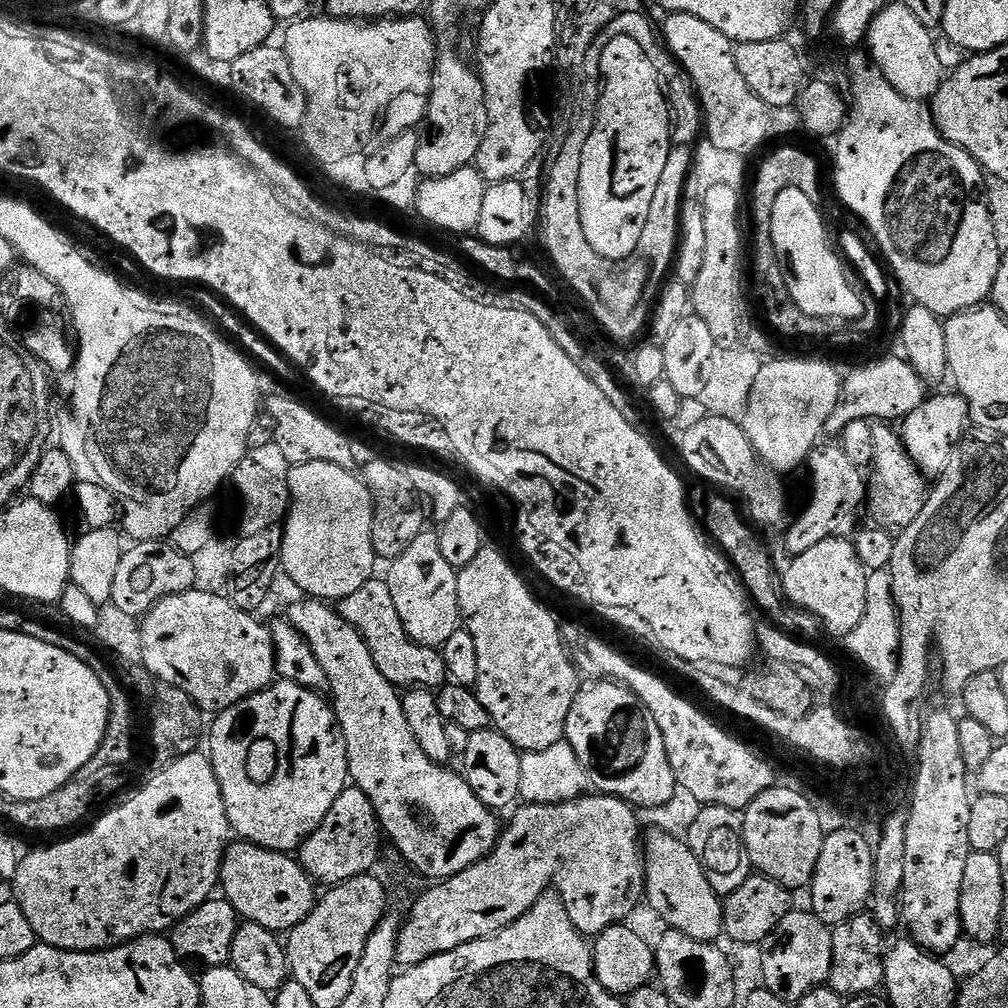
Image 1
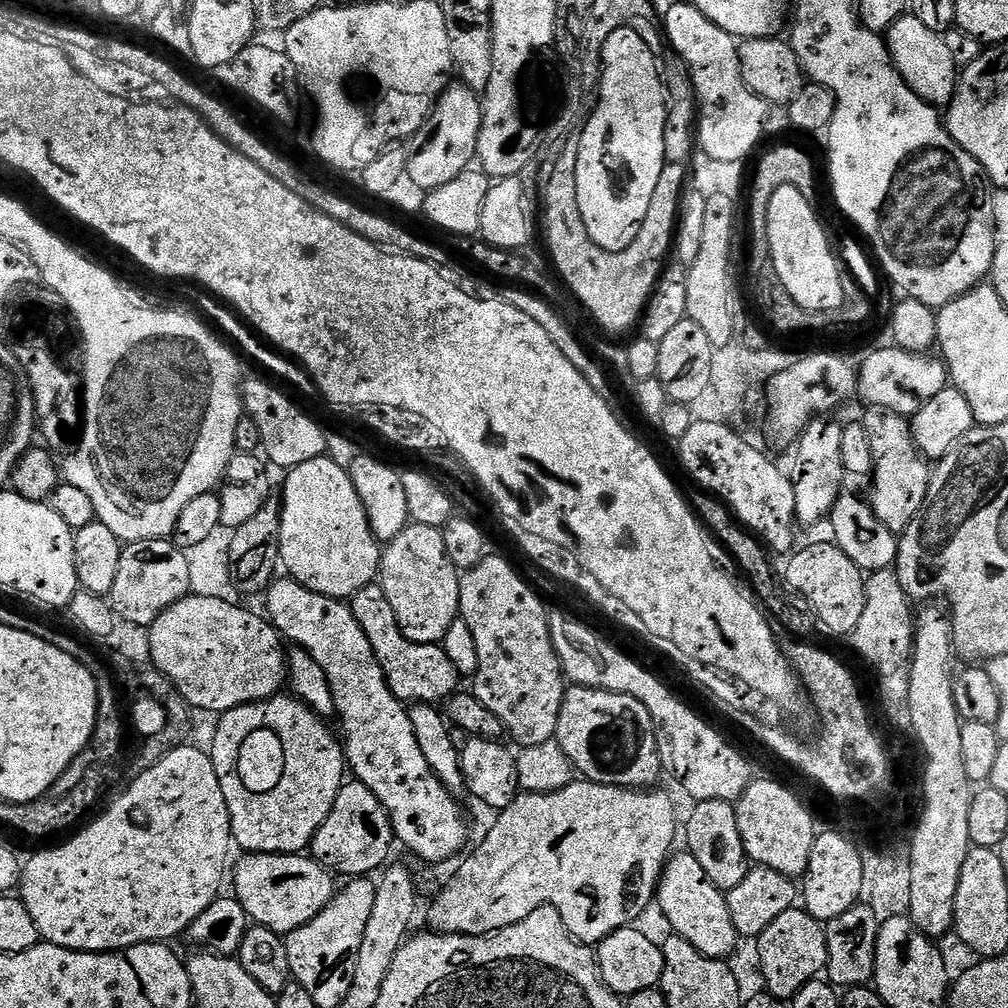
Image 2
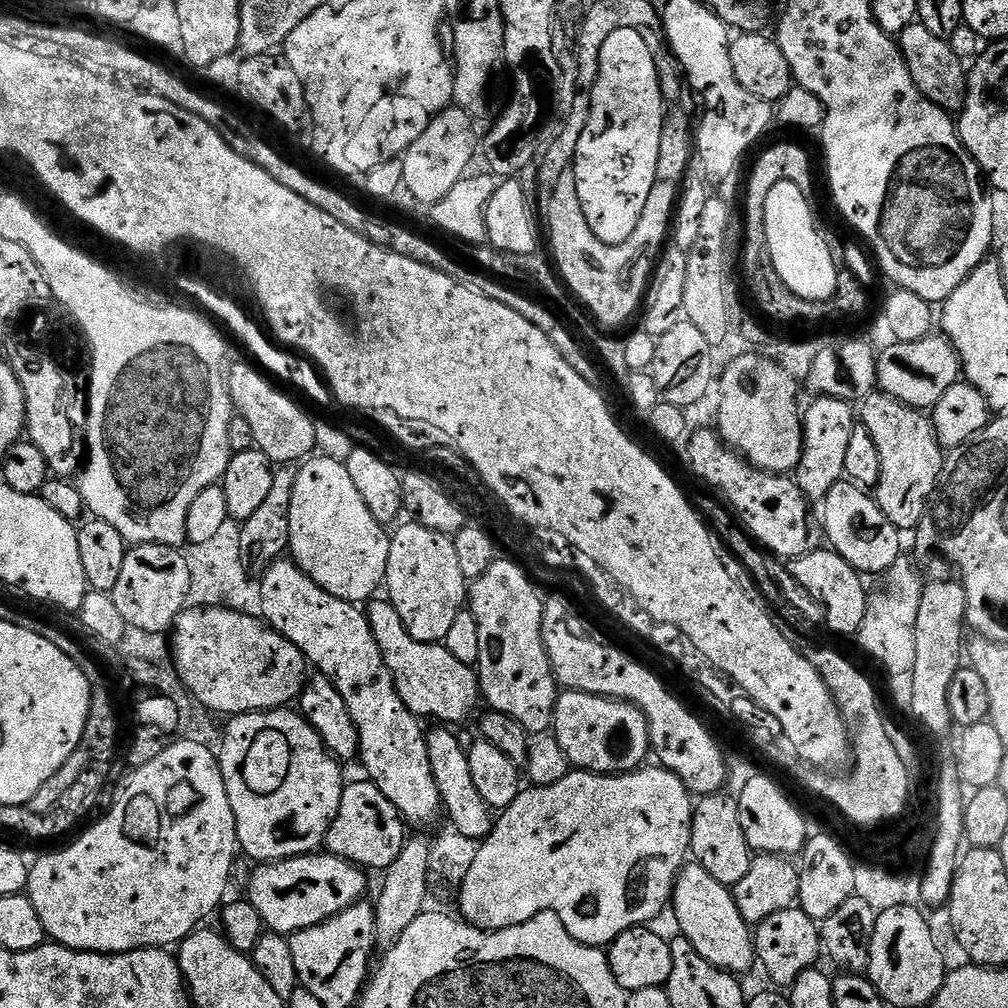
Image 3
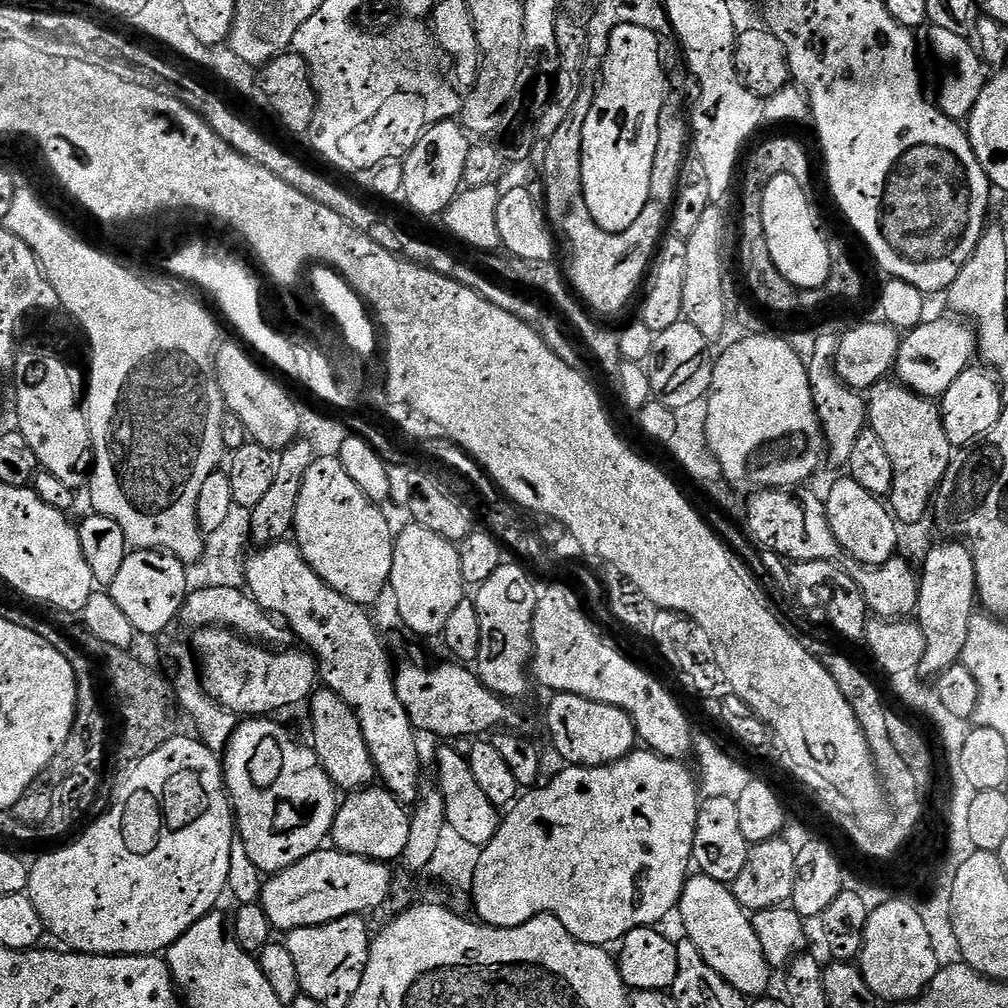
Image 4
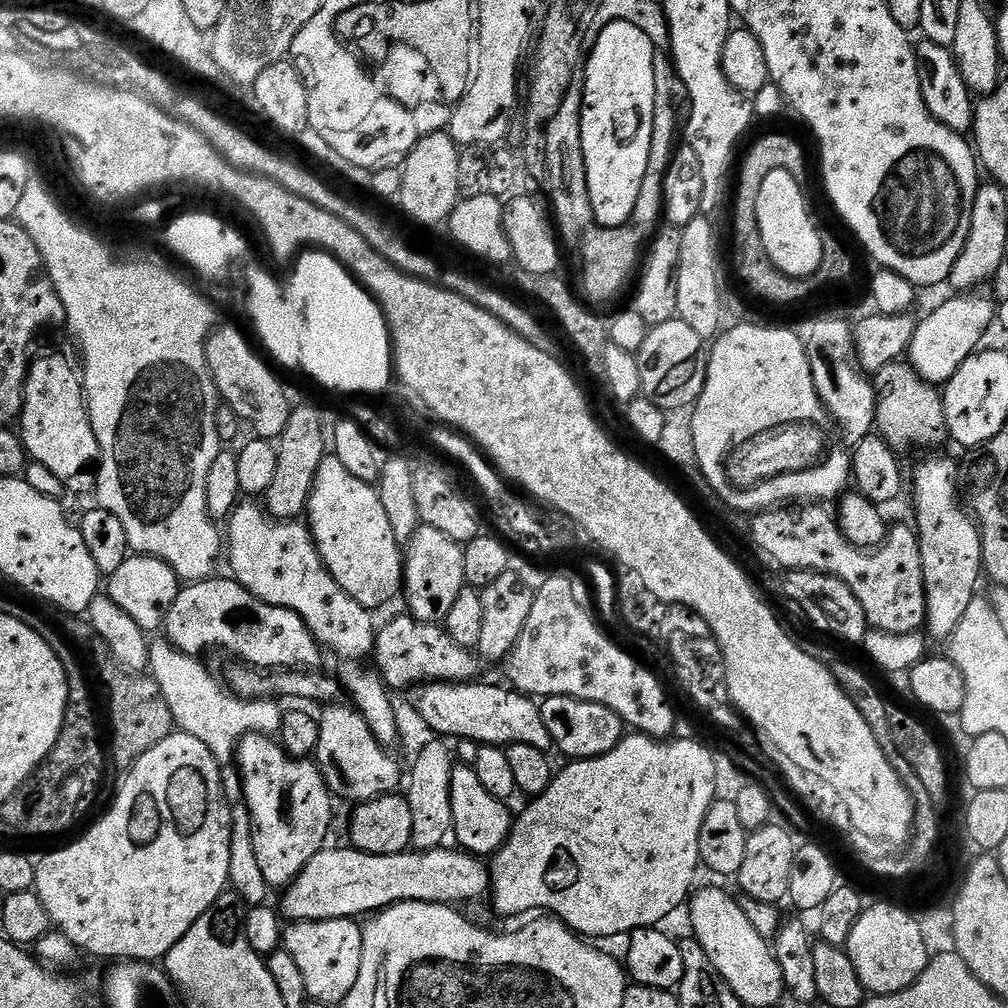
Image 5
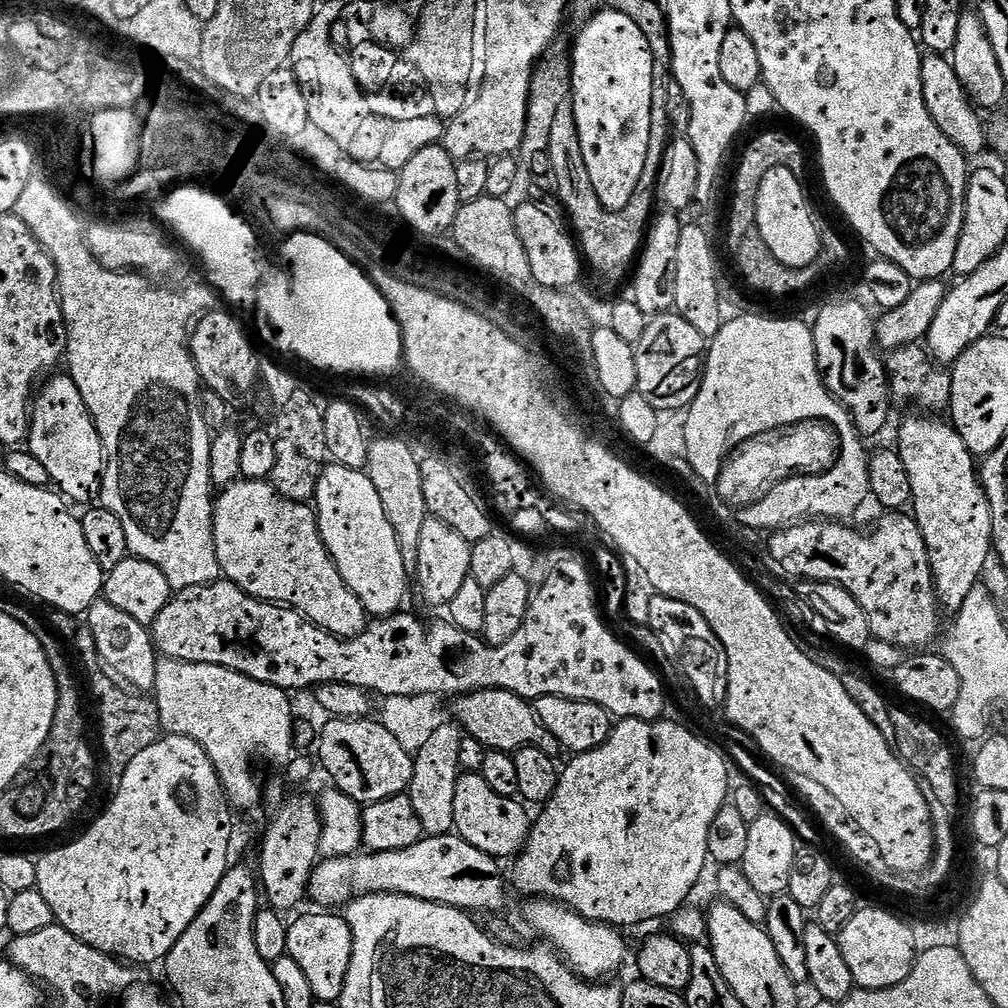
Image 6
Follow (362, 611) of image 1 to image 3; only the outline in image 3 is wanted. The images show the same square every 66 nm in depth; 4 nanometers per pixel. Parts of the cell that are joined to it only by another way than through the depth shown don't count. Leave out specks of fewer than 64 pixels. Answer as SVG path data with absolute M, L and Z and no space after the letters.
M376 598L367 605L368 626L378 644L396 693L417 718L425 716L444 726L457 726L481 703L480 682L477 673L469 665L458 662L443 643L423 644L410 638L398 618L398 610L387 599Z

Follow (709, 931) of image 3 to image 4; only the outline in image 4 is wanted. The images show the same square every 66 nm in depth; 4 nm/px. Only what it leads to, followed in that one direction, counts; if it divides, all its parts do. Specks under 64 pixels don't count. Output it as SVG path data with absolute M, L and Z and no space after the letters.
M703 874L689 875L684 883L684 893L680 896L678 905L678 917L684 923L683 935L706 958L706 962L718 975L726 981L731 988L735 988L745 998L760 998L772 984L774 969L768 965L766 954L762 954L762 942L758 942L758 934L752 925L751 915L736 901L736 895L732 893L731 887L722 884Z

